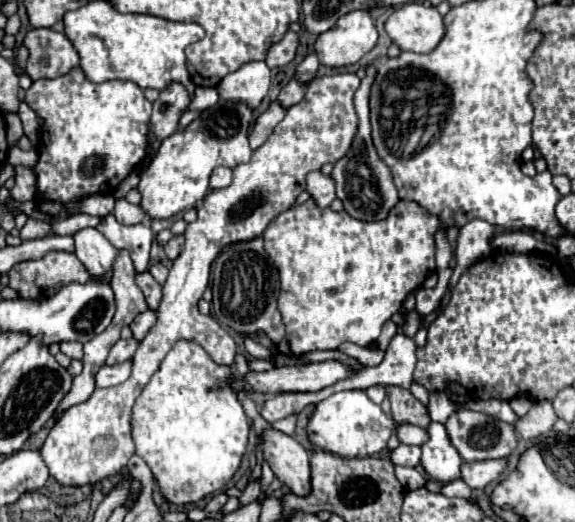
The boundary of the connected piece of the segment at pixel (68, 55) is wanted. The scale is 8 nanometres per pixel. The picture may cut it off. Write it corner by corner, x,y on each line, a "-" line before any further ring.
52,29
28,31
24,45
30,49
26,73
32,79
60,77
78,65
78,53
64,33

